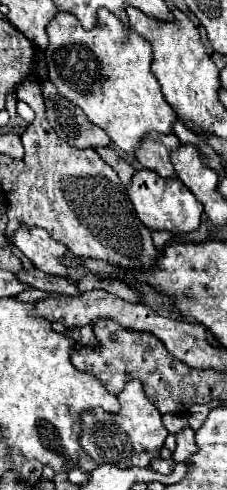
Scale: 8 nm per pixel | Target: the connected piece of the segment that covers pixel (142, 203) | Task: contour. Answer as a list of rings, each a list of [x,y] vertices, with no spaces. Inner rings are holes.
[[[138,170],[132,176],[128,196],[134,204],[134,210],[142,224],[148,230],[166,230],[172,234],[188,234],[198,228],[200,218],[202,218],[202,204],[182,186],[182,180],[178,178],[162,178],[150,170]]]

